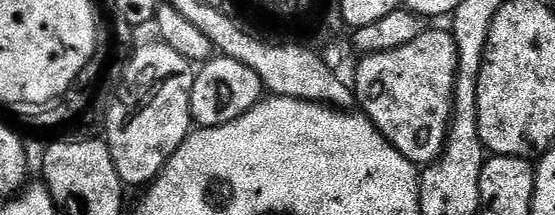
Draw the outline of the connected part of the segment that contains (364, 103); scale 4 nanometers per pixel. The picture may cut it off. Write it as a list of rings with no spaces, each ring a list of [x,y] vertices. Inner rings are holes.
[[[436,29],[433,33],[421,32],[413,42],[406,43],[401,49],[396,49],[396,55],[390,57],[390,52],[378,53],[378,85],[372,88],[376,73],[354,73],[354,83],[366,83],[362,87],[370,89],[354,89],[357,104],[361,112],[378,130],[381,137],[393,145],[397,151],[419,169],[436,163],[445,156],[447,150],[449,122],[453,116],[453,101],[455,99],[456,75],[459,71],[459,53],[456,38],[451,32]]]

